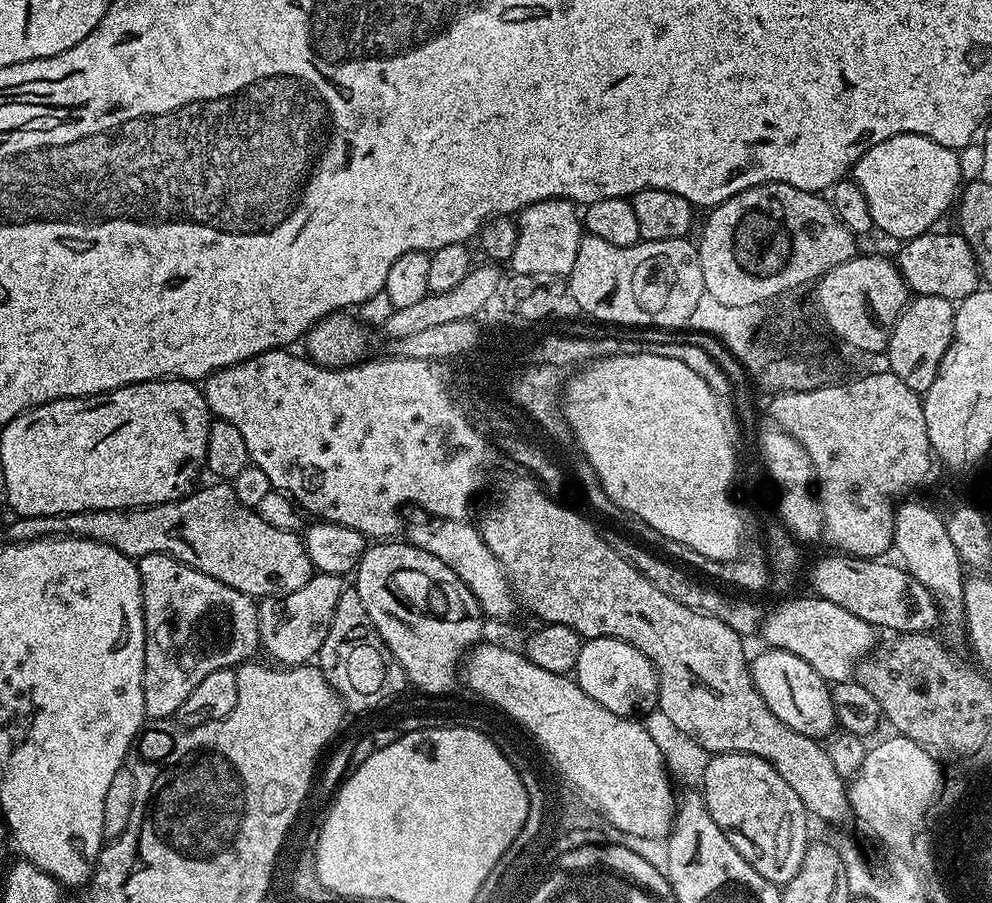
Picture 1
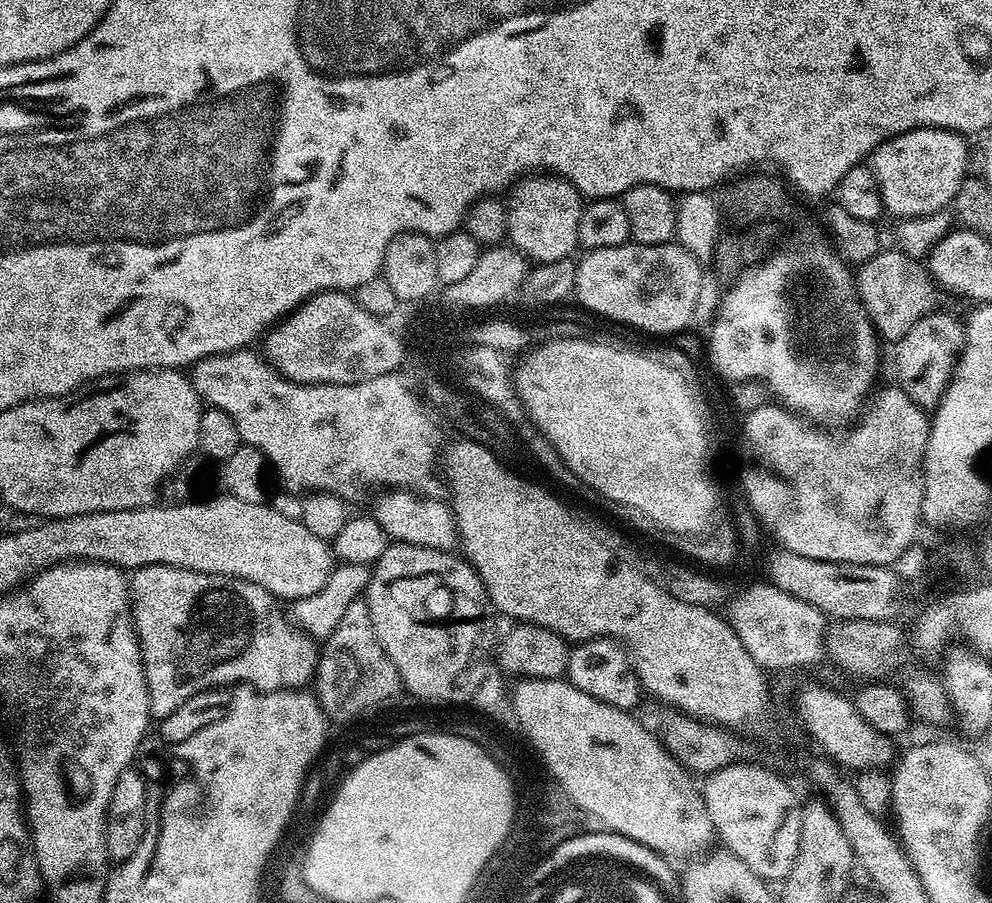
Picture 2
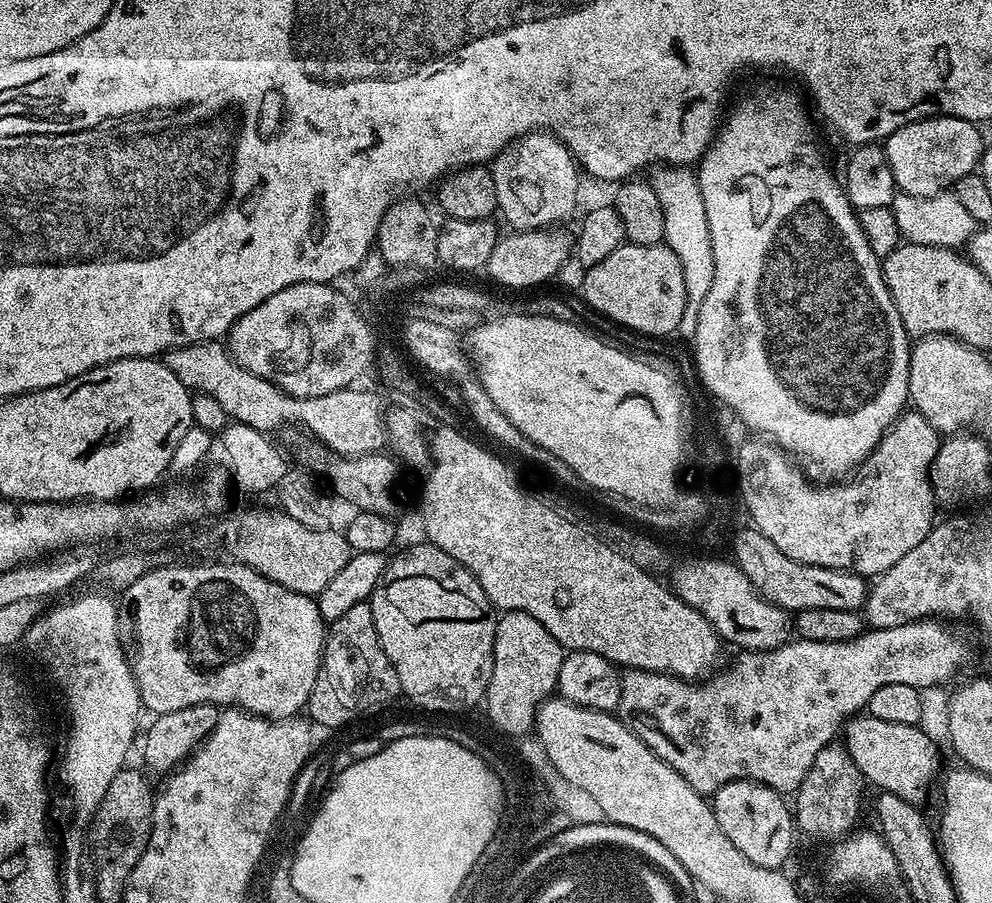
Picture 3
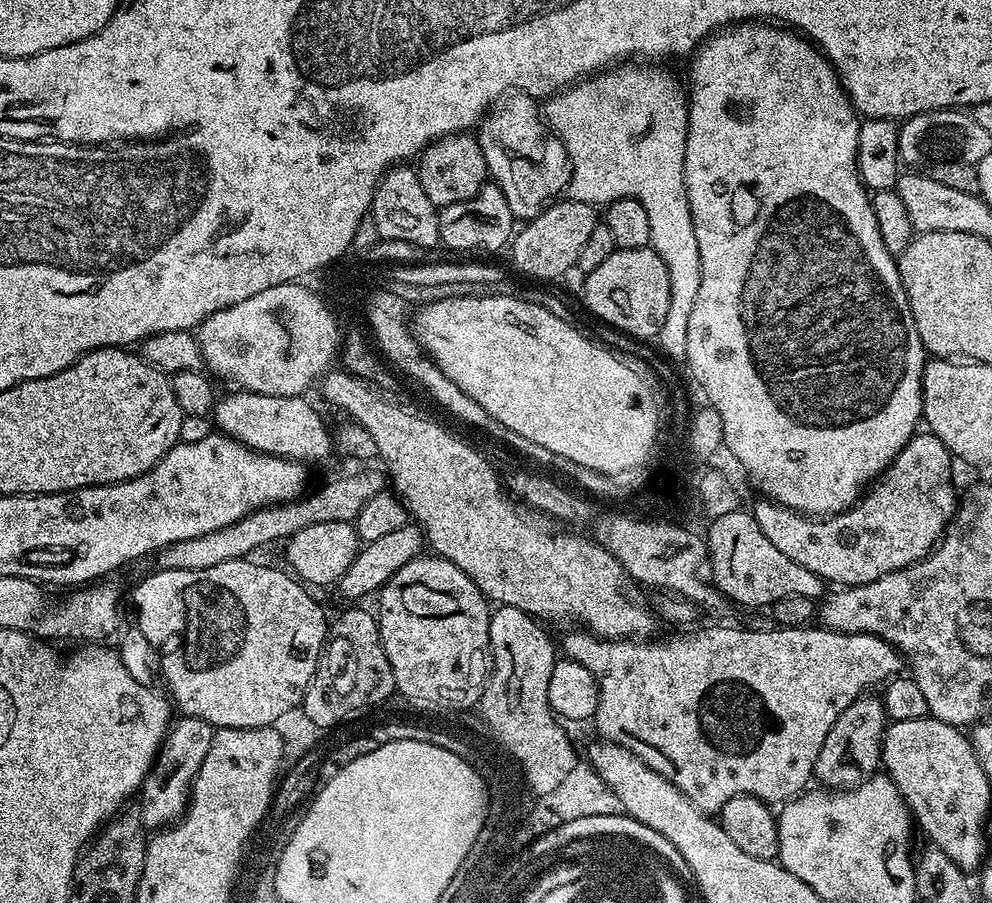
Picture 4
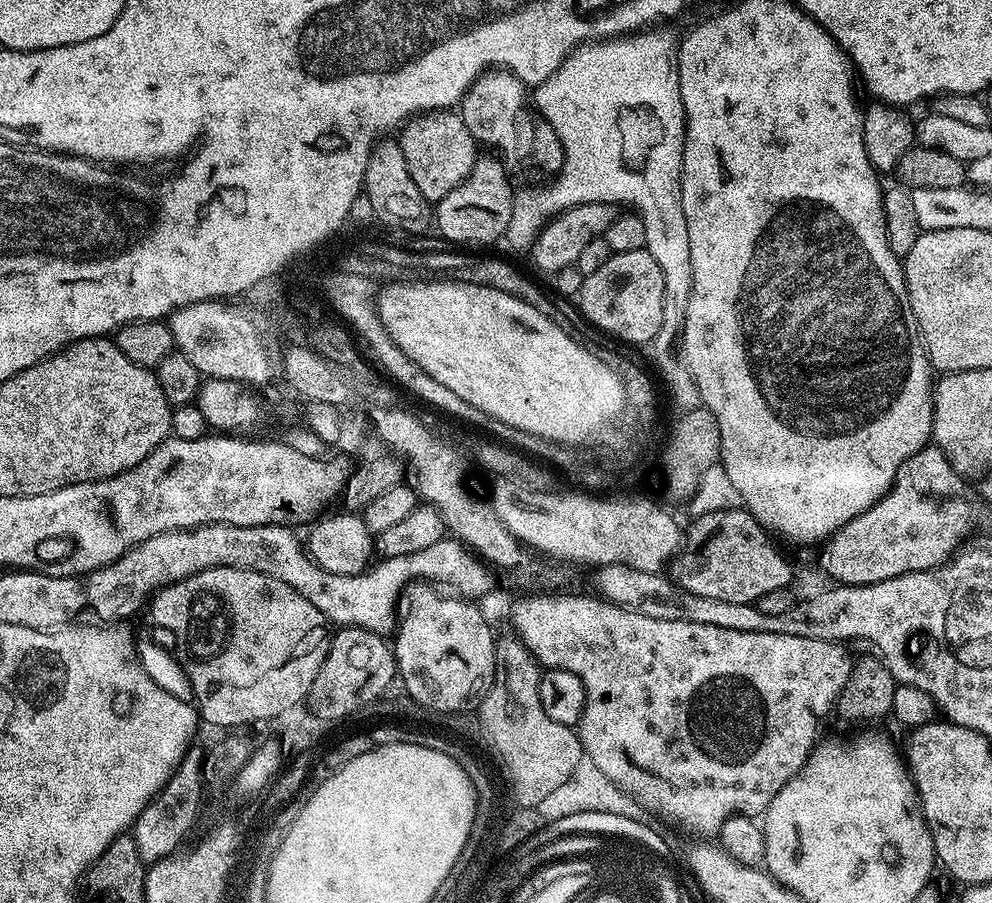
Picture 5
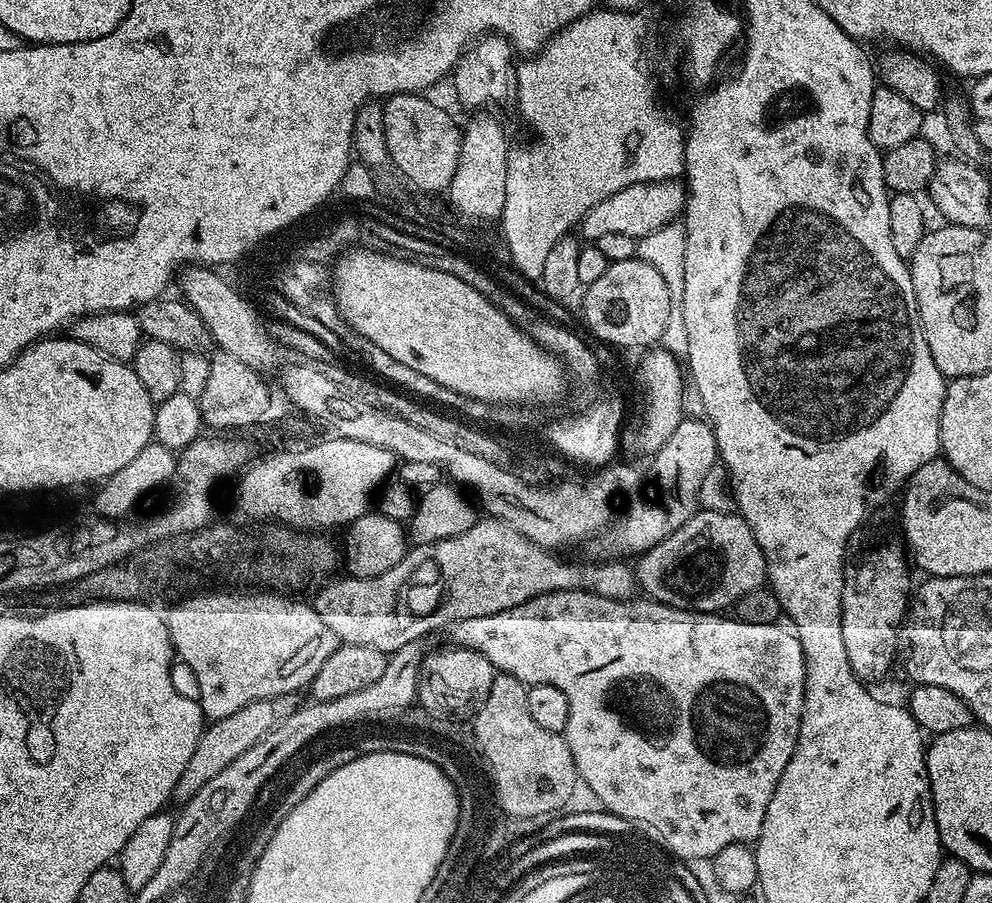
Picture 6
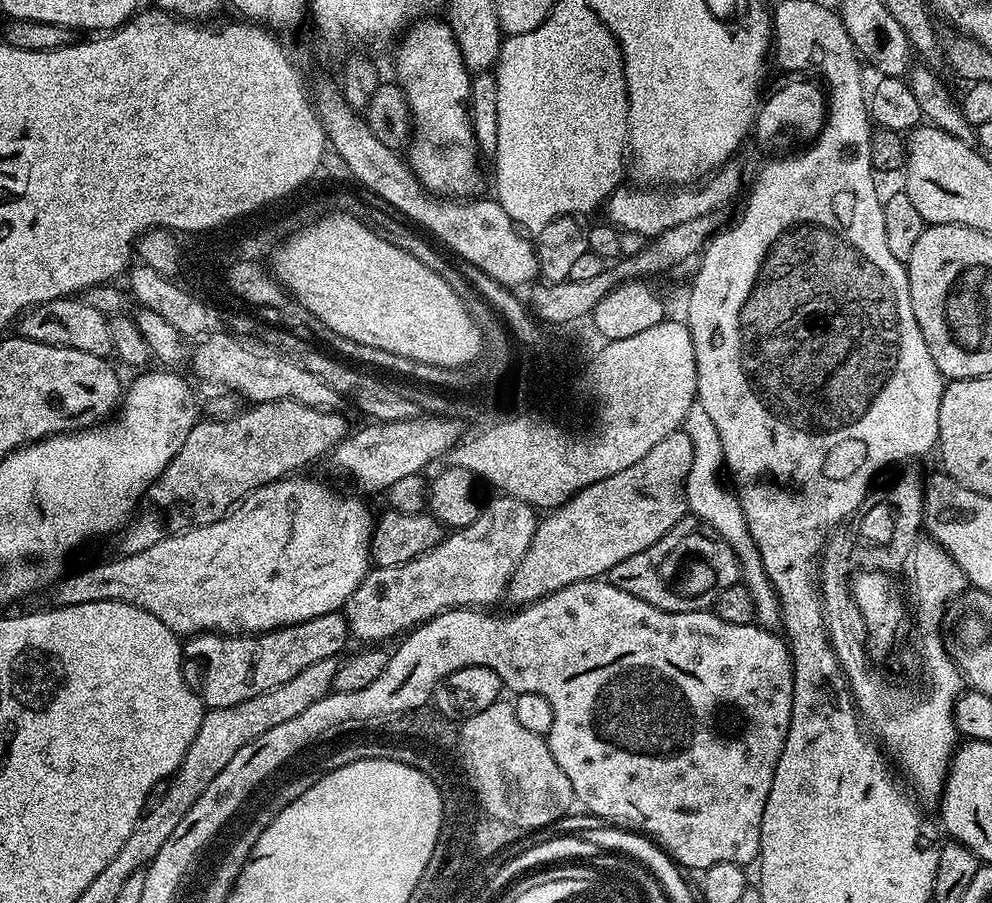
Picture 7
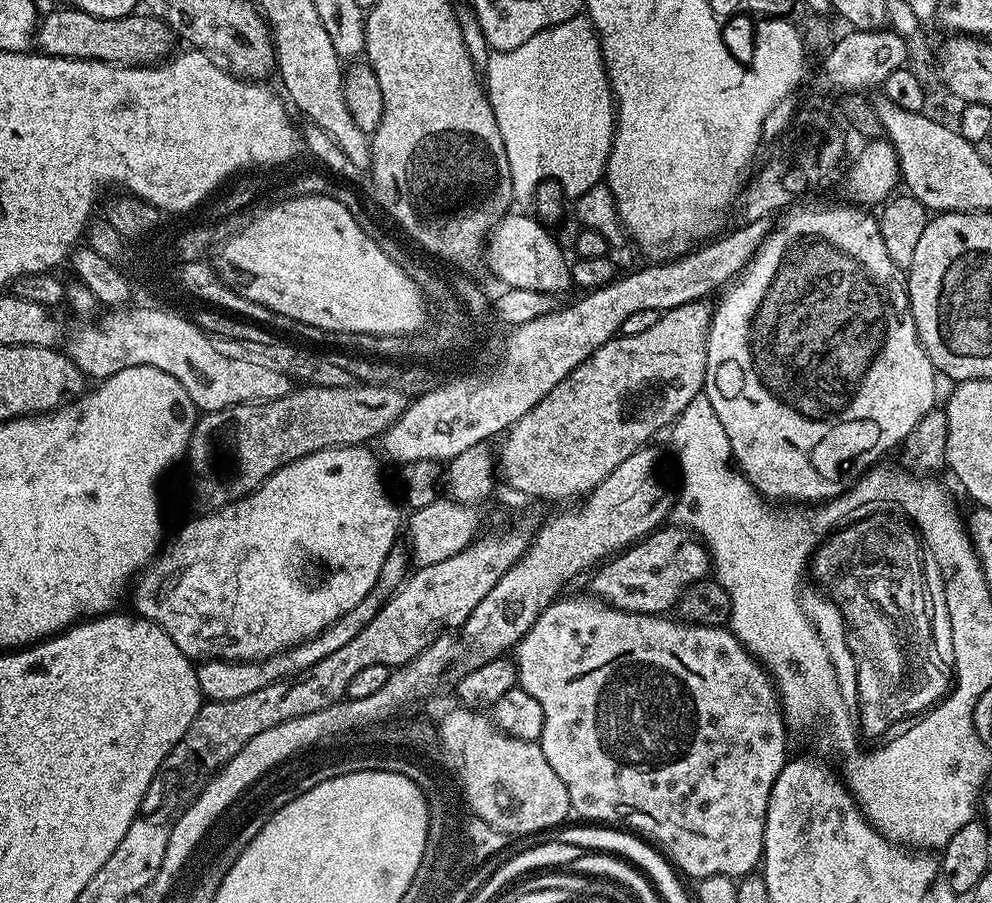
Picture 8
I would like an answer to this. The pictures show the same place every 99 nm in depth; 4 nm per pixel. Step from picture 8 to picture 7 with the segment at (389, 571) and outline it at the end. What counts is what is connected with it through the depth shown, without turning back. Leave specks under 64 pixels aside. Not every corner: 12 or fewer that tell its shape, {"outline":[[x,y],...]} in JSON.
{"outline":[[343,615],[259,634],[205,632],[205,709],[246,702],[340,655]]}

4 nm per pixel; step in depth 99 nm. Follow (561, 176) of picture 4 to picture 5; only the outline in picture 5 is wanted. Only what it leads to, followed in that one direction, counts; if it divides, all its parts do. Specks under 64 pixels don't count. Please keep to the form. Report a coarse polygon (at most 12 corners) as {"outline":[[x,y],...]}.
{"outline":[[507,70],[476,77],[458,111],[505,161],[555,174],[563,146]]}

